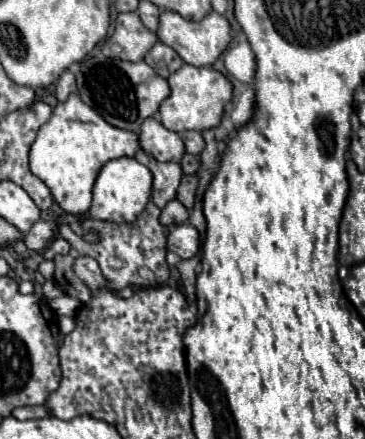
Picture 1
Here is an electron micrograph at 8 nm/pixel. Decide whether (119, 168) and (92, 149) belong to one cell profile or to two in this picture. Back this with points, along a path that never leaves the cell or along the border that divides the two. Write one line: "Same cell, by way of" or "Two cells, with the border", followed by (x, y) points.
Two cells, with the border (81, 218), (91, 208), (92, 190), (103, 165), (121, 157), (134, 158)

